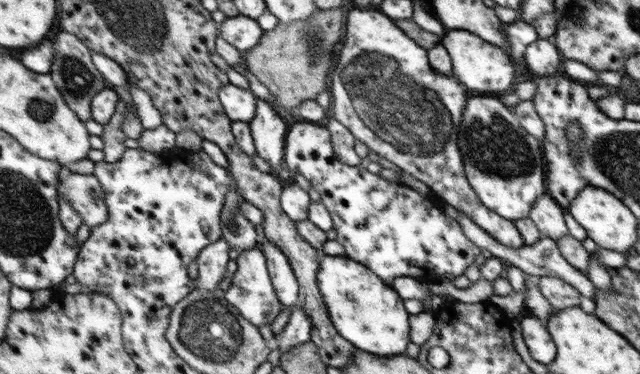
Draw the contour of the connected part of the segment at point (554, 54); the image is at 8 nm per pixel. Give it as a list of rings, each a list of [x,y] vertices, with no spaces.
[[[538,38],[528,44],[523,58],[523,62],[540,77],[562,75],[562,61],[561,54],[557,52],[552,40],[544,38]]]

